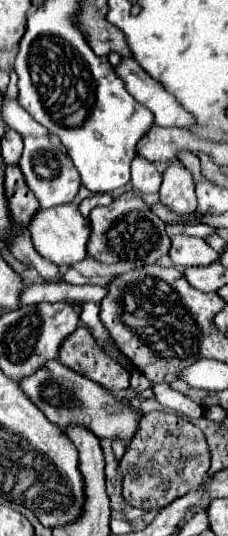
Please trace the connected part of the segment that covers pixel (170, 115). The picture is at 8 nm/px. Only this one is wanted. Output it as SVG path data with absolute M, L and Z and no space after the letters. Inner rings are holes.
M122 57L120 63L114 67L114 71L126 83L130 95L154 113L156 125L188 127L194 123L190 113L186 113L180 107L180 103L158 81L154 81L148 73L144 73L142 67L132 57Z

